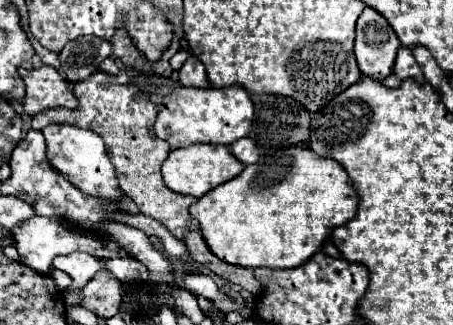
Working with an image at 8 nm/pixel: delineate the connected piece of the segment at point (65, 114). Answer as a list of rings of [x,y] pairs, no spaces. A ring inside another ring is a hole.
[[[96,71],[84,81],[78,81],[74,85],[74,95],[78,97],[78,109],[46,109],[46,113],[38,113],[38,117],[32,117],[32,127],[44,129],[50,123],[68,123],[98,133],[106,143],[120,189],[138,205],[140,213],[160,221],[176,239],[182,239],[188,231],[192,231],[192,227],[194,231],[198,231],[200,227],[196,225],[196,221],[192,225],[190,215],[190,205],[196,201],[196,197],[174,193],[162,181],[160,167],[170,153],[170,145],[154,137],[156,107],[146,101],[144,95],[138,95],[138,89],[134,89],[134,85],[120,85],[116,83],[114,75],[102,71]]]

